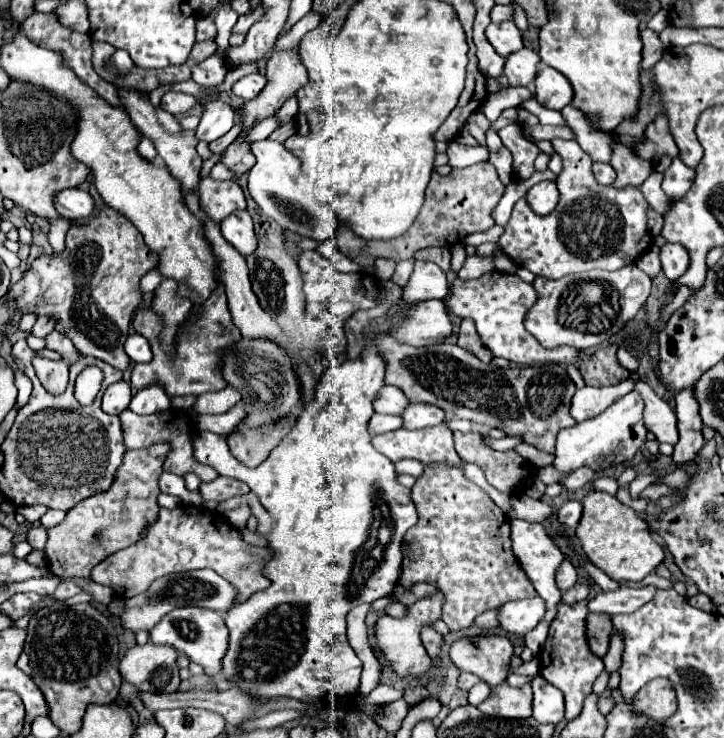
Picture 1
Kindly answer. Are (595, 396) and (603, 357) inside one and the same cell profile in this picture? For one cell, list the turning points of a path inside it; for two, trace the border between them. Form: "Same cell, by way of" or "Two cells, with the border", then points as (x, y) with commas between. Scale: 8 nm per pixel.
Two cells, with the border (585, 386), (602, 387), (616, 385), (617, 383), (620, 383), (622, 380), (625, 380), (627, 377), (629, 377), (631, 373)

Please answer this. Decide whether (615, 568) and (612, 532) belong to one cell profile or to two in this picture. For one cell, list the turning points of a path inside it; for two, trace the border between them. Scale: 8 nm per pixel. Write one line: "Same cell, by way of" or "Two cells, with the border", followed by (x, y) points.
Same cell, by way of (607, 549)

